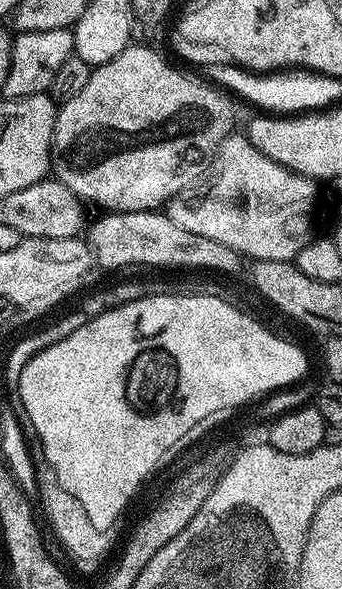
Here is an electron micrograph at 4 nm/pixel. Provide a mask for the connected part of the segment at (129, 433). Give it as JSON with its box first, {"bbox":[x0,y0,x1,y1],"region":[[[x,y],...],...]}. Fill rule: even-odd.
{"bbox":[17,295,307,533],"region":[[[169,295],[145,296],[140,300],[130,301],[128,304],[111,308],[109,311],[92,316],[83,323],[69,338],[61,338],[53,346],[41,350],[33,359],[24,366],[17,377],[19,384],[19,400],[23,403],[22,411],[25,420],[35,427],[39,435],[39,444],[43,447],[43,456],[47,459],[49,467],[55,471],[54,483],[64,488],[68,494],[76,497],[82,503],[83,509],[89,516],[89,521],[97,531],[106,533],[115,524],[115,519],[127,508],[127,503],[139,492],[139,487],[152,479],[156,473],[152,465],[156,464],[159,456],[171,448],[179,436],[183,436],[196,420],[203,419],[208,412],[217,410],[237,410],[242,404],[247,404],[251,399],[266,397],[272,392],[292,387],[304,379],[307,372],[307,356],[295,344],[274,336],[263,324],[258,324],[251,316],[246,316],[239,308],[234,308],[227,300],[219,296],[202,295]]]}

